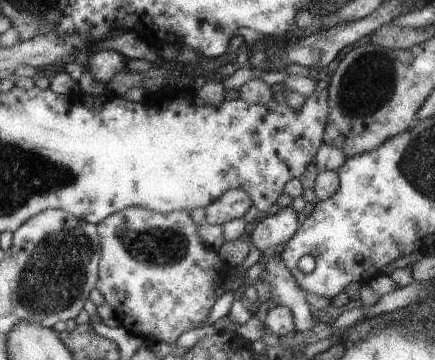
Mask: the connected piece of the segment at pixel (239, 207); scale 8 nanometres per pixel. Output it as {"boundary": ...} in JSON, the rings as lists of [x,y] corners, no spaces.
{"boundary":[[[230,188],[204,207],[203,221],[220,226],[226,221],[240,218],[251,206],[252,201],[246,191]]]}

